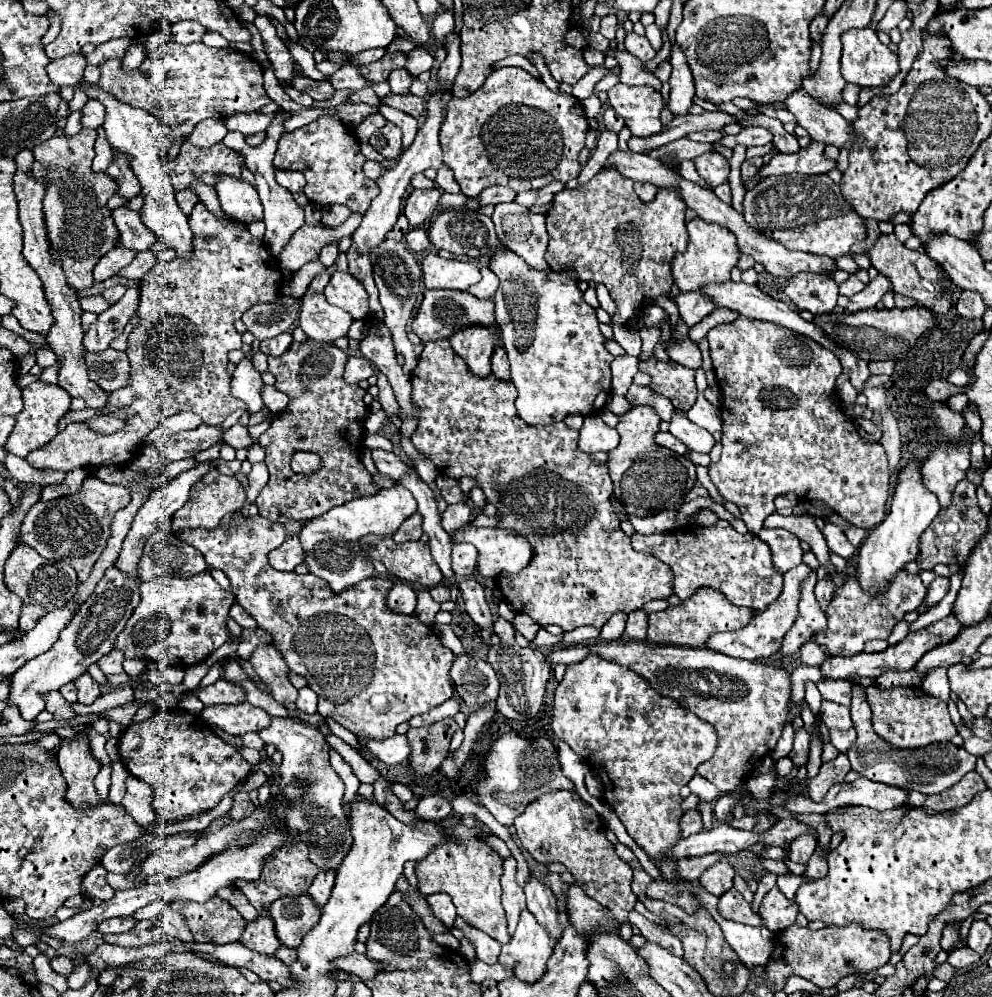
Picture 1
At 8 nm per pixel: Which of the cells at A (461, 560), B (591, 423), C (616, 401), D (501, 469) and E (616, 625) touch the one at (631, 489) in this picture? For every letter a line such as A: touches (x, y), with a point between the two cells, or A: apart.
A: apart
B: touches (619, 440)
C: touches (627, 411)
D: touches (609, 478)
E: apart

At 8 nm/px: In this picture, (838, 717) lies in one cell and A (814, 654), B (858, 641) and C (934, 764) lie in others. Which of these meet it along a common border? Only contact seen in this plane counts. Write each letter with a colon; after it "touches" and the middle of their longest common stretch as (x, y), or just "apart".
A: apart
B: apart
C: touches (850, 716)

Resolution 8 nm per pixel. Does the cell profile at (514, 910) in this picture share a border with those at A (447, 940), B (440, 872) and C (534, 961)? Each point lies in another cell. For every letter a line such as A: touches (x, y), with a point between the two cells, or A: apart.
A: apart
B: touches (501, 899)
C: touches (518, 921)

